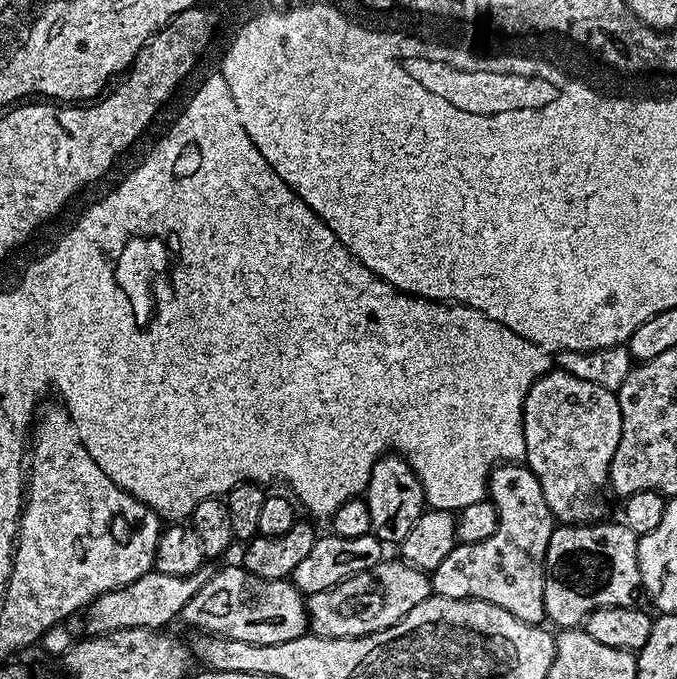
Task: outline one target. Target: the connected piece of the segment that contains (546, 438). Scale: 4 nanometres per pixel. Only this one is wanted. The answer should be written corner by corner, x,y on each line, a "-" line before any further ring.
550,370
530,386
524,403
524,441
526,467
538,478
546,506
561,525
588,522
593,519
596,495
608,484
614,450
622,434
622,410
619,395
576,378
561,370

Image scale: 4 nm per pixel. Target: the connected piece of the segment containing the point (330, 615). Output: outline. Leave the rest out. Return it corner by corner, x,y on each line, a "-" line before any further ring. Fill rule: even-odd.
385,558
380,561
378,566
366,570
362,574
354,574
338,586
322,590
318,594
307,597
308,605
308,626
315,635
333,636
342,638
343,636
365,636
378,630
386,630
390,626
397,624
418,602
426,602
428,597
433,595
432,578
429,573
424,572
421,568
415,568
413,564
405,562
403,559

